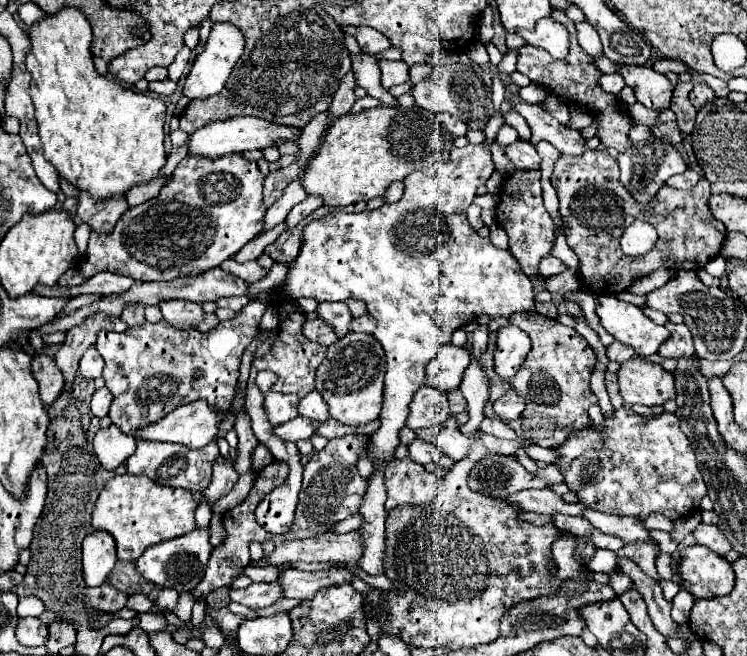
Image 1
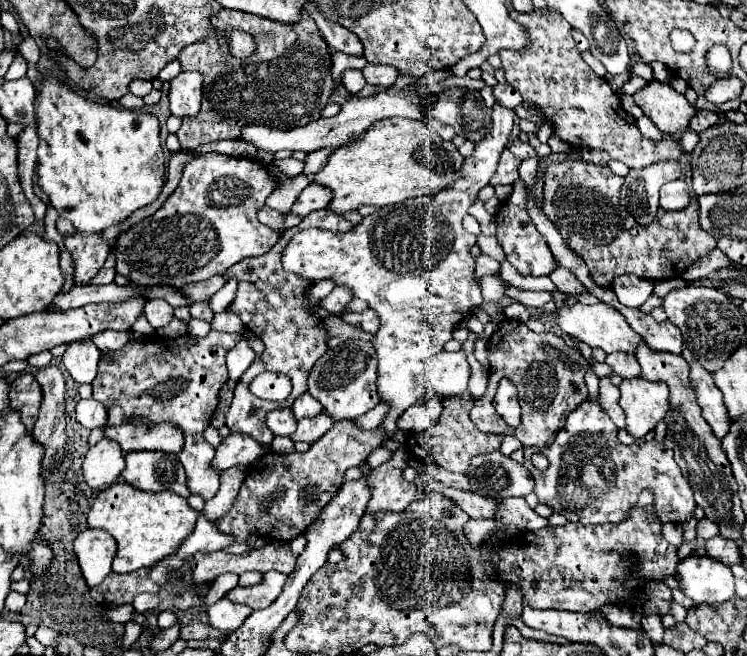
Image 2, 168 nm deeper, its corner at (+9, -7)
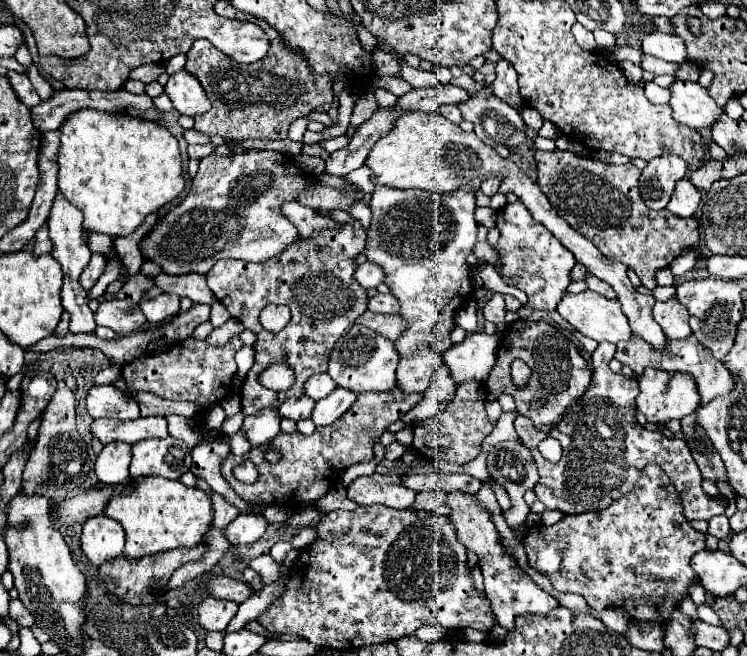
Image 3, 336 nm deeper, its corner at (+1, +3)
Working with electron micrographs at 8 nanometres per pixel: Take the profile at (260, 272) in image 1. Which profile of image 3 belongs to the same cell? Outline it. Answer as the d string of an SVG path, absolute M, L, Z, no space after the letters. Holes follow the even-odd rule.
M160 273L154 277L154 285L160 287L164 293L176 293L178 297L188 297L194 303L208 303L216 301L216 295L206 285L206 275L188 273L188 275L166 275Z

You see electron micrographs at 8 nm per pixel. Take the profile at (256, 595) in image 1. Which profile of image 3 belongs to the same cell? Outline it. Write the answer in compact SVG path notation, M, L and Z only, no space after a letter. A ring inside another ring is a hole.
M204 597L198 607L198 623L206 631L224 631L230 619L236 615L238 603L234 601L216 601L214 597Z

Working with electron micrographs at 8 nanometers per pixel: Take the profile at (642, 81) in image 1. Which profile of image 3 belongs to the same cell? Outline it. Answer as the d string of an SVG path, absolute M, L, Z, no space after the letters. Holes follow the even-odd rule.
M676 79L668 89L672 95L670 107L674 111L674 119L696 131L710 127L724 113L724 109L708 97L706 89L694 81Z

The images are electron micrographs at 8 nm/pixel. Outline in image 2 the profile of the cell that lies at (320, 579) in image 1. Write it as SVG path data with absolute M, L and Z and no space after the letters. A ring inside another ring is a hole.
M268 571L264 573L264 581L254 587L234 587L226 597L232 603L242 603L248 605L250 609L266 609L282 591L288 575L278 573L278 571Z

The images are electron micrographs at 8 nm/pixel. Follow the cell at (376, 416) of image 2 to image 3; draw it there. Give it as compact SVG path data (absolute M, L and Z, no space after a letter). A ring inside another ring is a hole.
M422 349L408 359L400 359L398 373L396 373L398 389L404 395L424 393L430 385L430 377L434 369L438 369L440 365L444 365L444 359L432 349Z

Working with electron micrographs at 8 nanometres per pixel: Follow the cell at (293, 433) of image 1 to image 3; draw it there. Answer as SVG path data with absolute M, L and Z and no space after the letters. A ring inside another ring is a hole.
M336 389L332 391L328 397L316 401L316 407L312 409L312 421L314 425L318 427L324 427L324 425L330 425L334 423L340 415L344 415L344 411L348 411L352 407L356 399L356 393L348 391L348 389Z

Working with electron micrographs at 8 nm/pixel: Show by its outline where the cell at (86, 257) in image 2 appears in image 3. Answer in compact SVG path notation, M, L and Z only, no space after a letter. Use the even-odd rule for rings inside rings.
M94 253L92 259L90 259L90 263L88 263L88 267L84 269L84 273L82 273L82 277L80 277L80 285L82 285L86 291L90 291L90 289L94 287L94 283L98 281L98 277L104 273L104 267L106 267L106 255Z

